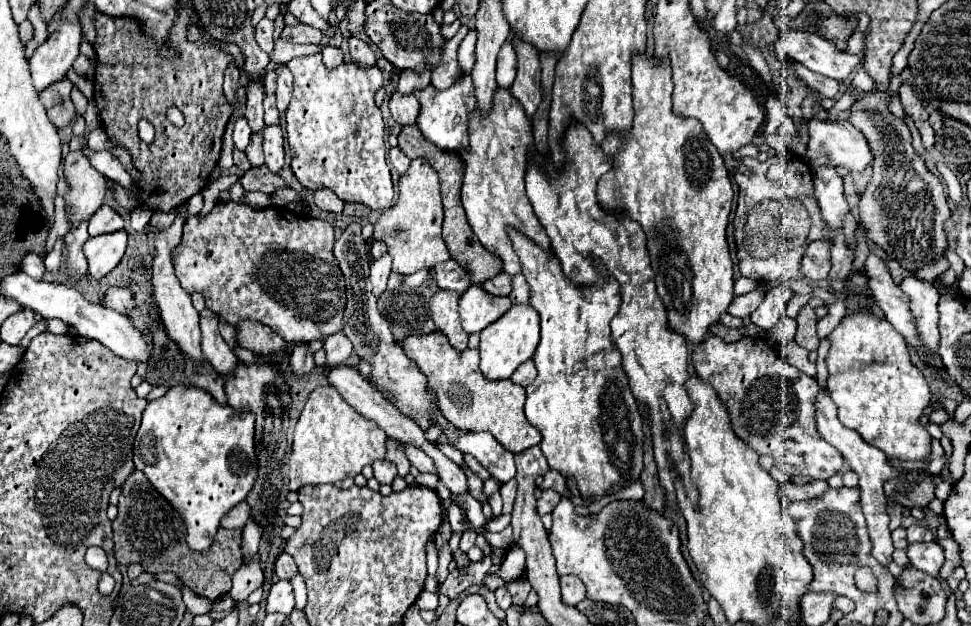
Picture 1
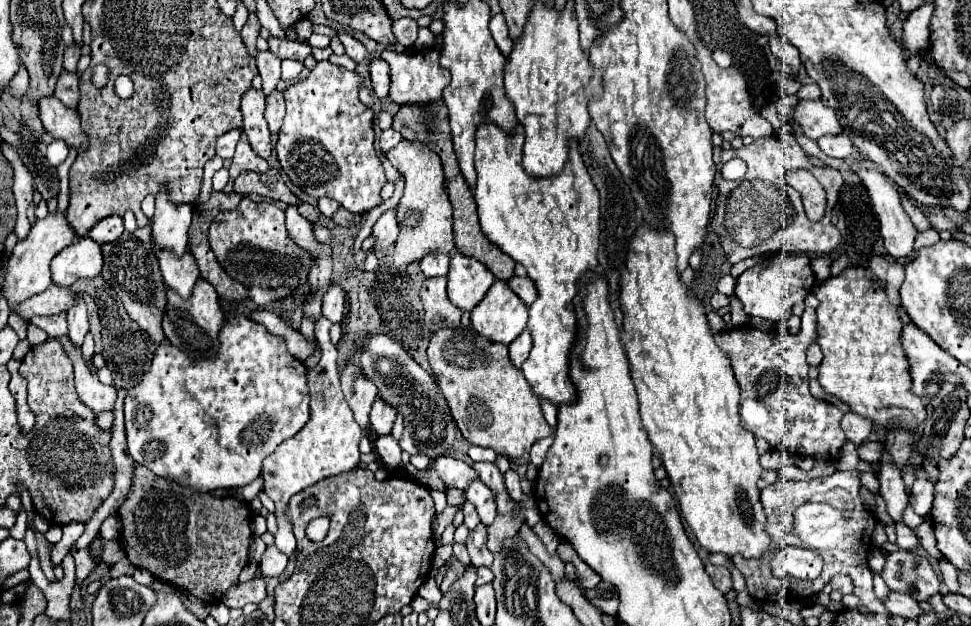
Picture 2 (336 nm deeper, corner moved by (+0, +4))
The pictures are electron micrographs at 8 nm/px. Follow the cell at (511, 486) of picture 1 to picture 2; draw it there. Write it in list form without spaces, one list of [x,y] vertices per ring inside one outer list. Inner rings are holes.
[[[508,470],[508,472],[504,474],[504,478],[506,478],[508,494],[510,494],[514,500],[520,500],[520,498],[524,496],[522,490],[520,490],[520,476],[518,476],[514,470]]]

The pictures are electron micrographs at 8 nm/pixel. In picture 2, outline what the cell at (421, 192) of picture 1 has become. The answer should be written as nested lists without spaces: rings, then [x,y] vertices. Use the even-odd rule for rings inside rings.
[[[402,140],[398,146],[386,152],[386,158],[392,166],[404,176],[406,188],[398,206],[398,222],[400,234],[394,246],[394,264],[404,266],[430,252],[450,254],[454,250],[452,236],[452,204],[448,200],[448,192],[444,186],[444,170],[440,156],[434,150],[420,142]]]

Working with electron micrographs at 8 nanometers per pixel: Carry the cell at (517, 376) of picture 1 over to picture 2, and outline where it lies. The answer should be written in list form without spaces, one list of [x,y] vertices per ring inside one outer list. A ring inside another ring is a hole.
[[[528,330],[520,332],[512,342],[510,342],[510,360],[514,362],[514,366],[522,366],[524,360],[528,358],[530,350],[532,350],[532,336],[528,334]]]

